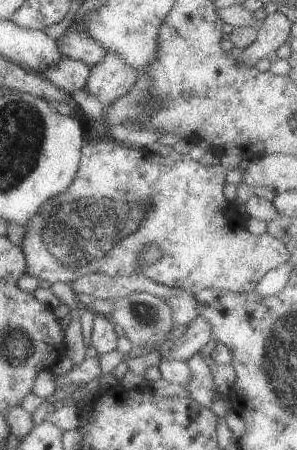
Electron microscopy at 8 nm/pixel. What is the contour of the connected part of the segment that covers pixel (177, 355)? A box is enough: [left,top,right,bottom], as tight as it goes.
[161,316,211,361]

